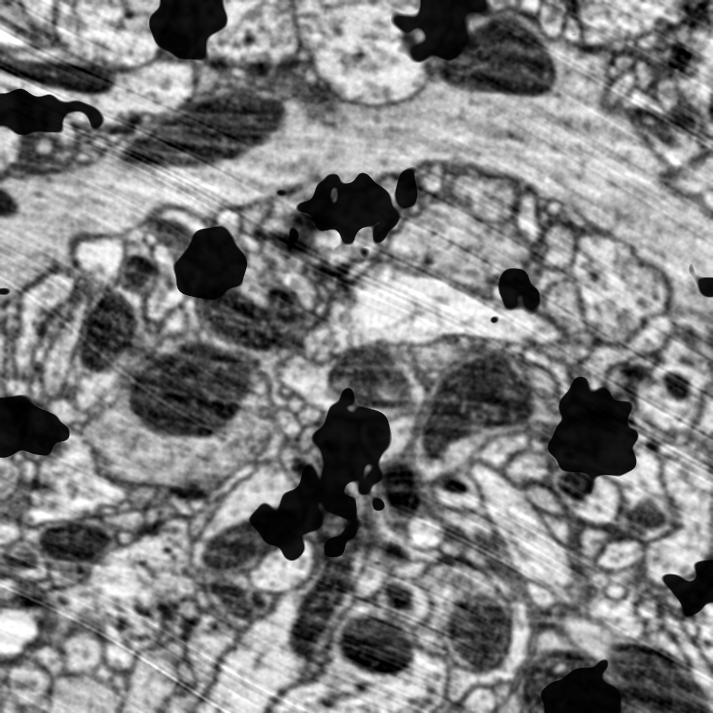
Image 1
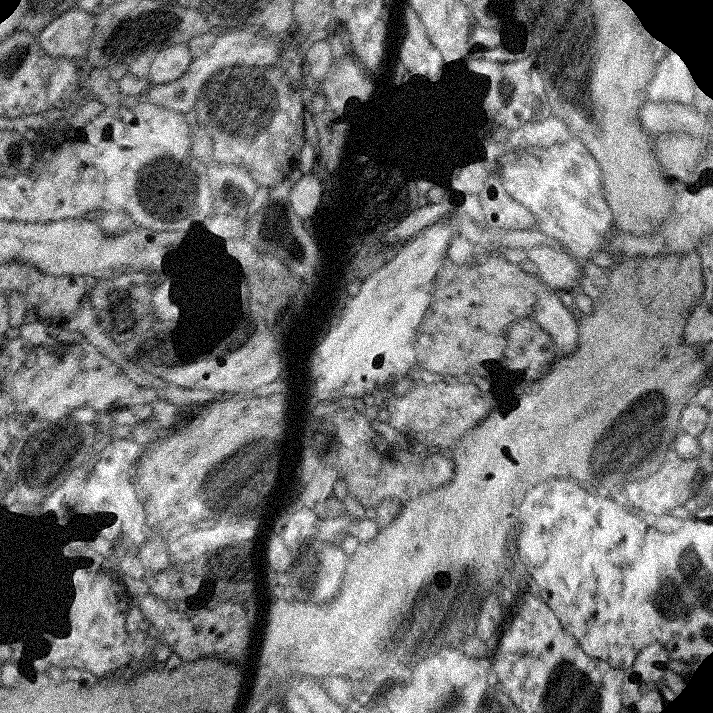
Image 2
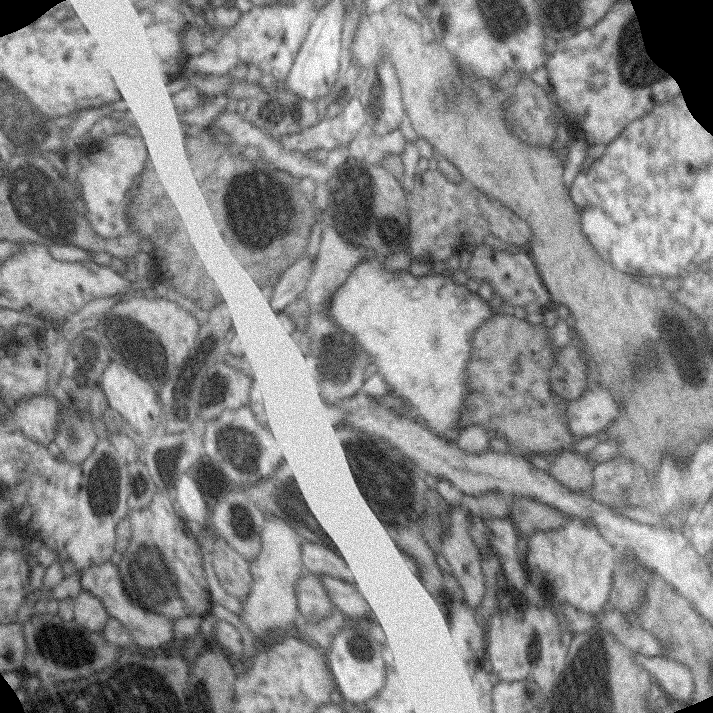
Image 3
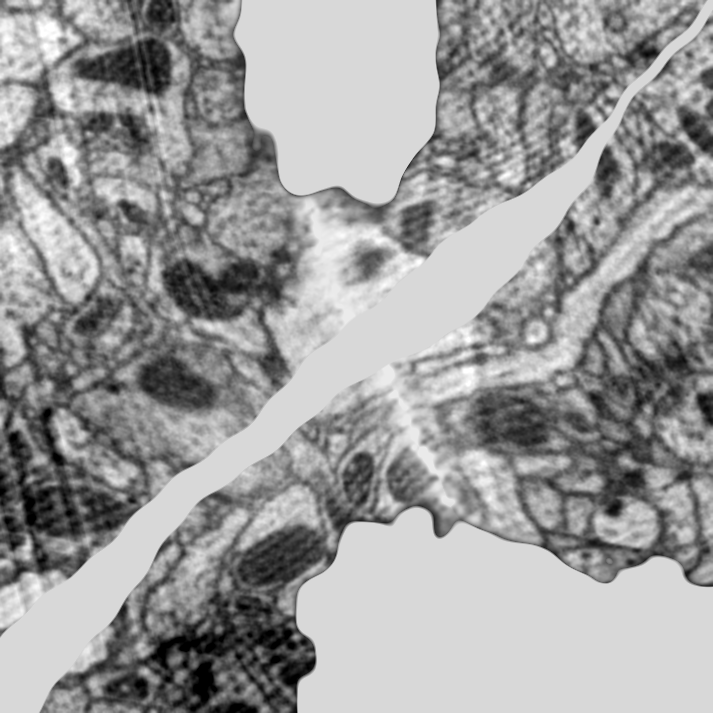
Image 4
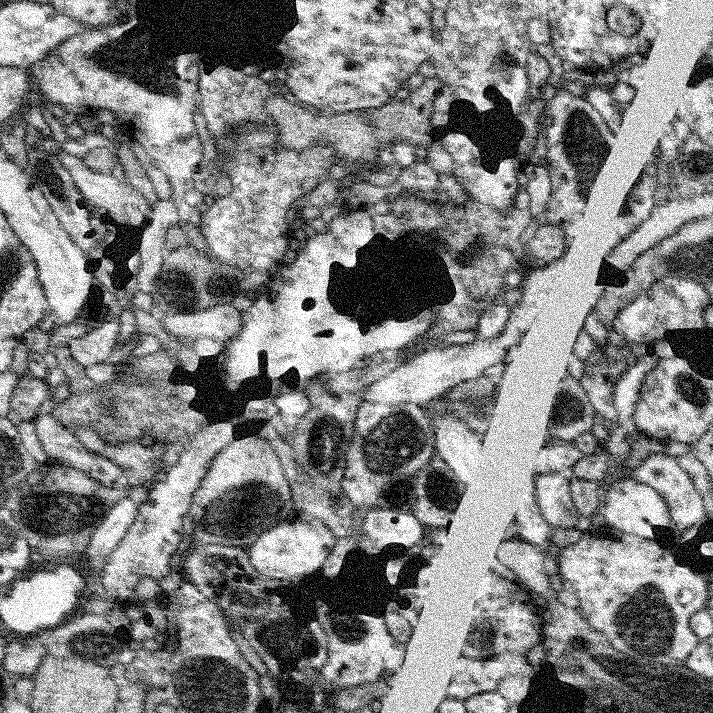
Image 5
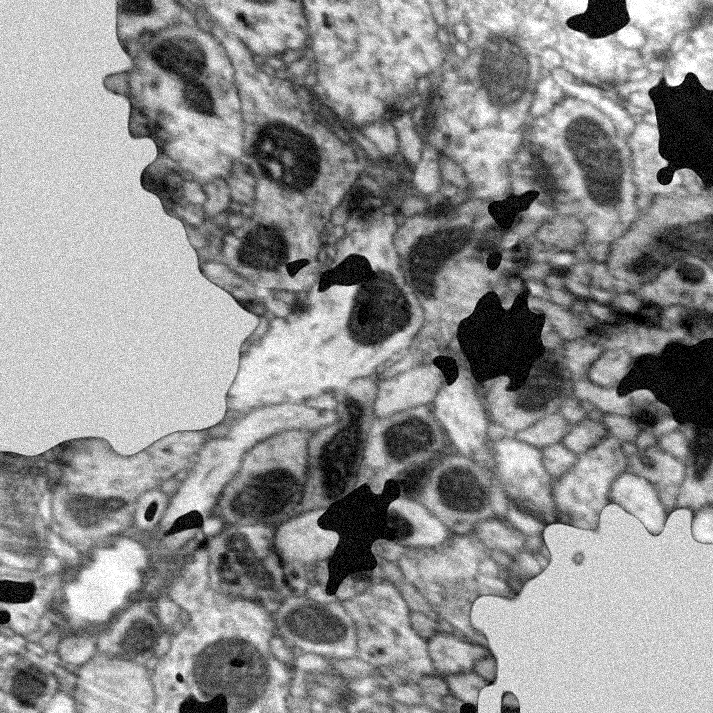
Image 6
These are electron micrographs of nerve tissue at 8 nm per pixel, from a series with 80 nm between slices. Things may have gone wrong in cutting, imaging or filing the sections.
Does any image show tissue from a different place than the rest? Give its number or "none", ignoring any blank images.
none

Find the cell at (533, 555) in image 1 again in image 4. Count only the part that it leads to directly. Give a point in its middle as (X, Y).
(488, 468)

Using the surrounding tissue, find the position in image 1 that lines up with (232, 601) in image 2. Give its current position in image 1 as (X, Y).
(81, 303)

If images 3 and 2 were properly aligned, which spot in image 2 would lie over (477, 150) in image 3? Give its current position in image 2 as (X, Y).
(426, 546)

